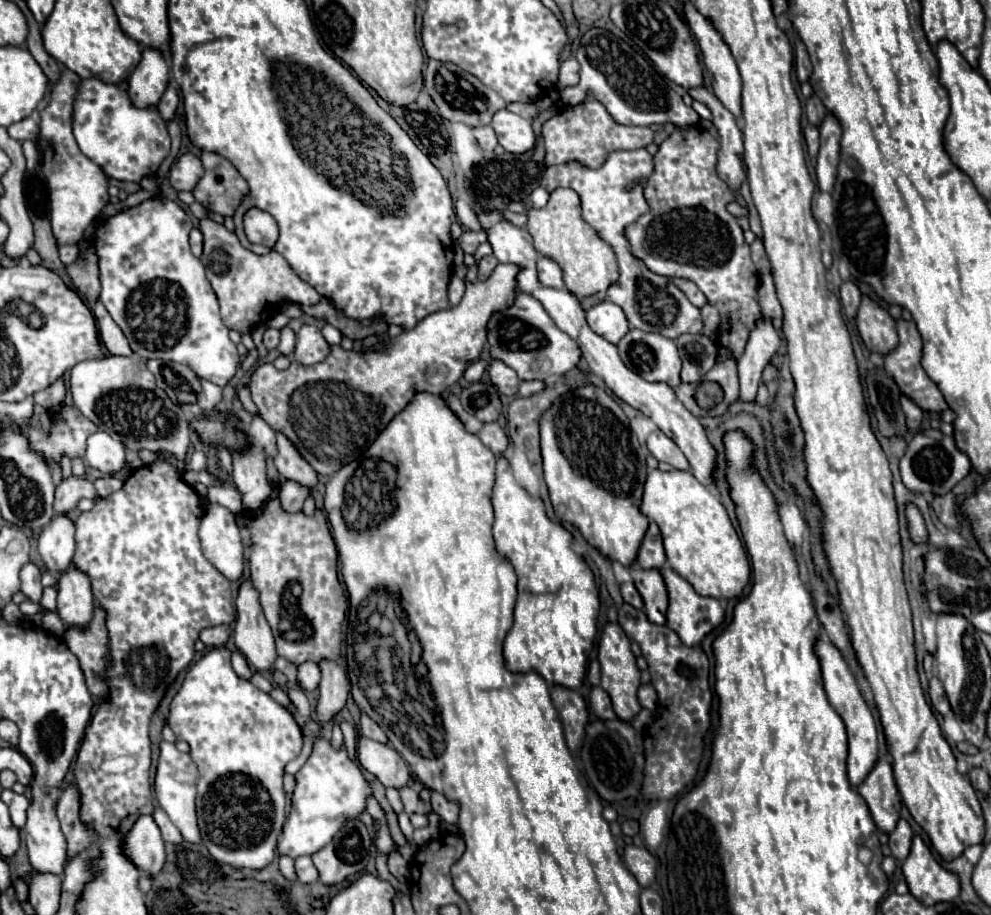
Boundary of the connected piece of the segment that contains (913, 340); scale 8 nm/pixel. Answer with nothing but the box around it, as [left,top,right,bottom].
[885,319,947,413]

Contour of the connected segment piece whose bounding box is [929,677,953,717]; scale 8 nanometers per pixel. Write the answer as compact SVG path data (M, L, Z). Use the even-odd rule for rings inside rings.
M933 677L929 685L931 685L931 689L929 689L929 697L931 697L931 705L933 705L933 709L935 709L937 713L941 713L943 717L951 717L953 711L951 711L949 699L947 699L945 689L943 689L943 685L939 683L939 679Z

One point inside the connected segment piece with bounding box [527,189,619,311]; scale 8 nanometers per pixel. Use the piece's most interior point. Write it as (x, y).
(558, 230)

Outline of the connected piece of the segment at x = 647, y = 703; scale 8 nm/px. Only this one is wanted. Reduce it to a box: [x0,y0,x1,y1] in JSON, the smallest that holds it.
[639,685,657,711]

